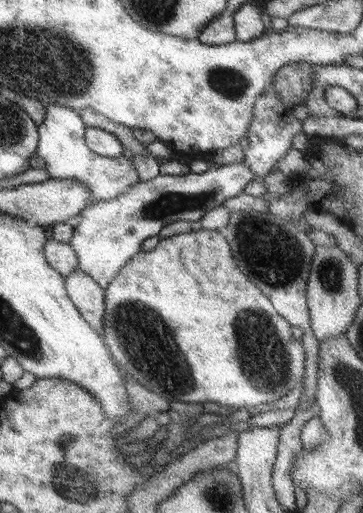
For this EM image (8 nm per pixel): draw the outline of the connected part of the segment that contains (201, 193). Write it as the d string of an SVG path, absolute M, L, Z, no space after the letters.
M243 163L224 166L213 166L201 174L185 174L182 176L158 175L151 181L139 182L119 197L101 201L85 208L79 215L70 246L77 253L79 268L91 277L104 291L107 290L116 274L125 263L141 251L142 244L148 238L155 237L161 230L177 221L199 221L207 212L223 205L227 200L244 193L246 186L255 180L253 172Z

